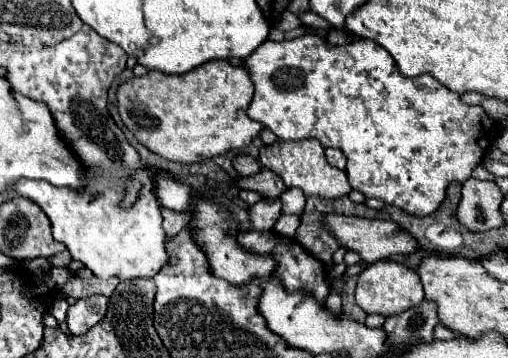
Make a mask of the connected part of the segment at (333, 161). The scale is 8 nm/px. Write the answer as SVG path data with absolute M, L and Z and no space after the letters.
M326 149L326 159L336 169L346 169L346 157L340 149Z

